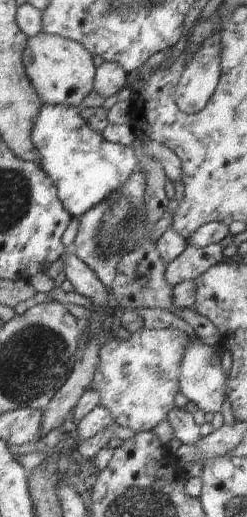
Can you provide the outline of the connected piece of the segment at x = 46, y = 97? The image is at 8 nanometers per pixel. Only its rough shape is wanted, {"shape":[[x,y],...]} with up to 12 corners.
{"shape":[[27,38],[25,73],[43,104],[82,109],[97,67],[80,43]]}

